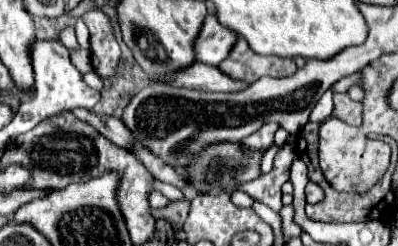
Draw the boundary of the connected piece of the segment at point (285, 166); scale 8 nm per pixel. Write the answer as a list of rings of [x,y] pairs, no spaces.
[[[284,143],[274,159],[274,169],[268,175],[262,175],[250,183],[238,185],[238,189],[252,195],[256,201],[272,207],[276,213],[282,209],[282,191],[280,187],[290,179],[290,167],[296,157],[294,143]]]

